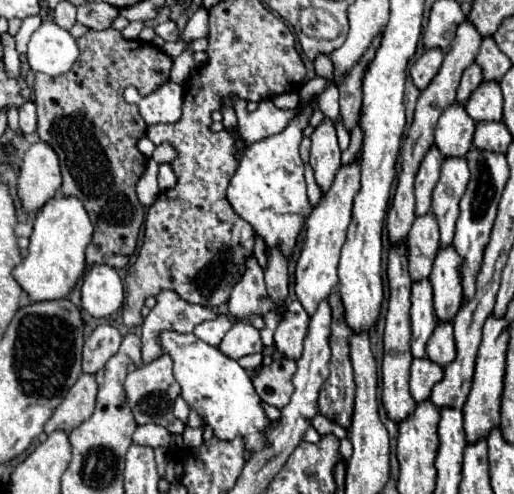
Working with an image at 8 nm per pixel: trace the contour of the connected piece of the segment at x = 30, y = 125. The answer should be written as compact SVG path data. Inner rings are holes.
M27 101L19 107L19 127L23 135L35 137L37 133L37 113L35 113L35 103Z

